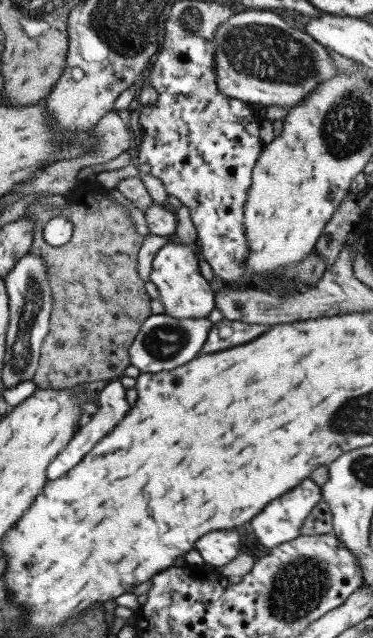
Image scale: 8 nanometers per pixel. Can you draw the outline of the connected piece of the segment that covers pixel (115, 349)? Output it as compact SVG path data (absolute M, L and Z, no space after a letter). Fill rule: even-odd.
M78 182L73 195L65 195L66 208L29 204L25 216L32 221L32 246L28 253L40 257L46 265L50 284L52 308L49 328L39 347L38 367L32 381L38 388L70 388L90 381L112 381L122 376L129 365L128 346L140 329L141 323L151 314L151 299L144 291L144 282L137 275L137 253L143 237L138 235L126 210L106 196L107 190L94 190ZM52 217L65 217L72 222L72 235L68 243L50 247L42 239L42 228Z

